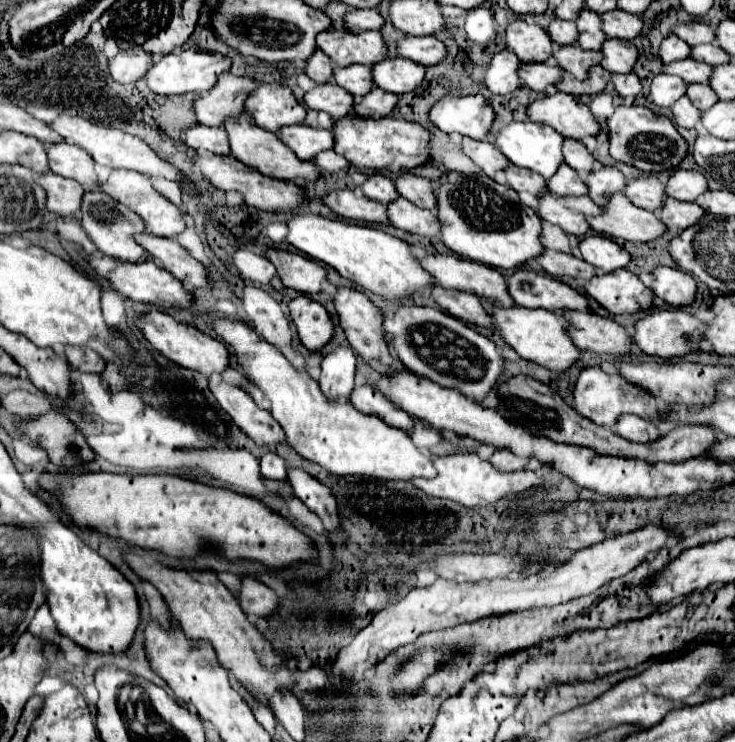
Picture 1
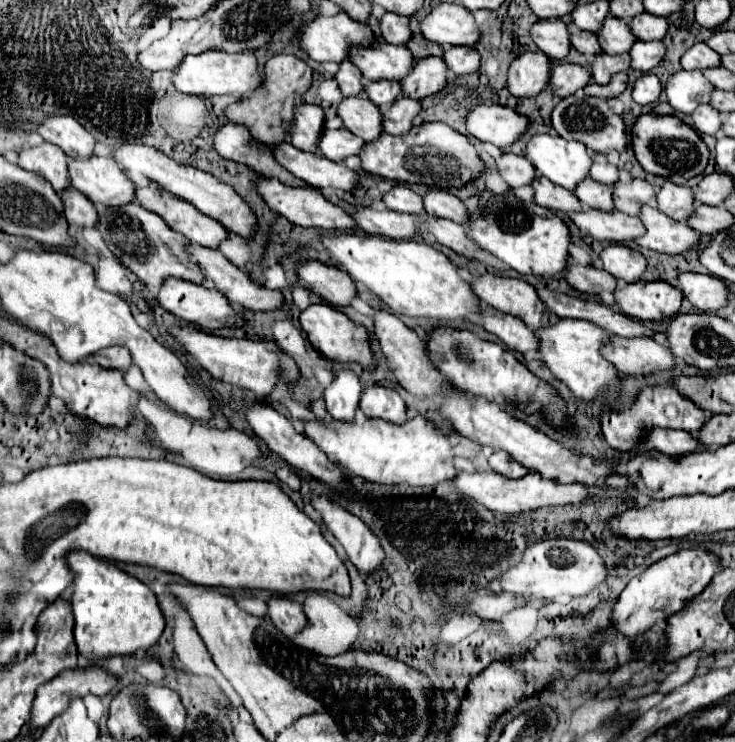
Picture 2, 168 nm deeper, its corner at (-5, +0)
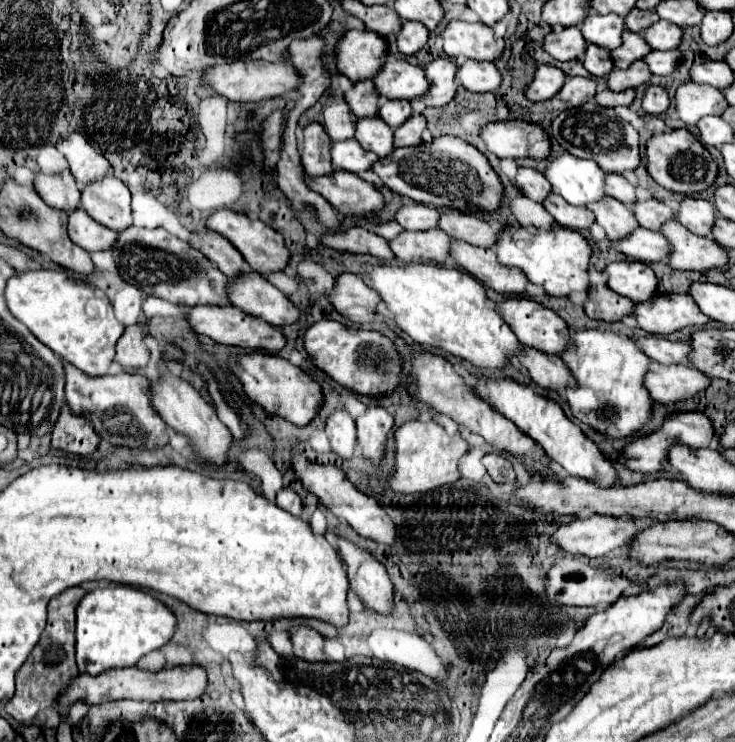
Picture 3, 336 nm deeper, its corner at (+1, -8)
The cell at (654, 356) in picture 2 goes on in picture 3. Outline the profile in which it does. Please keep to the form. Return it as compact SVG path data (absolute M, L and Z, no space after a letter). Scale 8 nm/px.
M654 361L650 365L650 371L648 371L644 383L646 383L646 389L650 391L650 395L658 403L670 405L670 403L692 399L696 393L708 389L712 381L710 381L710 377L700 373L692 365L666 367L666 365L660 365Z

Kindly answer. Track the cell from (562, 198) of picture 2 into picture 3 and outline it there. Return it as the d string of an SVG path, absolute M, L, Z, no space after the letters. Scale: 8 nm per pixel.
M554 193L544 201L544 207L562 227L568 227L568 229L574 229L574 231L590 229L590 225L594 223L592 211L588 211L586 207L568 205L568 201L564 201L564 197L554 195Z

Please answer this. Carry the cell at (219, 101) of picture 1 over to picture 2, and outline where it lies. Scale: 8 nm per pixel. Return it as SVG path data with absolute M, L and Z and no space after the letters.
M276 55L264 65L264 69L260 71L260 77L262 77L260 87L254 93L242 97L240 101L228 105L224 109L224 117L230 123L246 125L246 129L250 129L250 135L254 139L274 147L274 145L278 145L278 143L288 139L286 131L282 129L282 121L290 121L292 119L292 107L294 107L296 95L302 95L310 87L312 69L298 57Z

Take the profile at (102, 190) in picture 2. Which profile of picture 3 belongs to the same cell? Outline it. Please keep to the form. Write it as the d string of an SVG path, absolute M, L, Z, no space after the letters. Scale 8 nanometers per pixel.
M114 175L94 181L82 191L82 209L112 231L132 227L130 191Z

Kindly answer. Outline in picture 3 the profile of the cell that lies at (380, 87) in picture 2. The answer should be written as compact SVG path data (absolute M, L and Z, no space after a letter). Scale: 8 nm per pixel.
M384 101L380 105L380 119L384 119L392 129L398 129L408 117L412 117L410 101Z

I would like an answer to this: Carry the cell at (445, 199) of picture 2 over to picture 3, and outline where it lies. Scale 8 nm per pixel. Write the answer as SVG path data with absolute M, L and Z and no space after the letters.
M450 211L442 215L440 229L444 229L450 237L472 243L476 247L494 247L496 237L500 235L500 229L504 227L498 227L496 231L484 219L478 219L474 215L460 213L460 211Z

